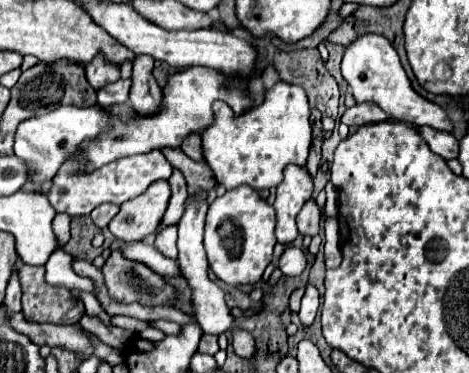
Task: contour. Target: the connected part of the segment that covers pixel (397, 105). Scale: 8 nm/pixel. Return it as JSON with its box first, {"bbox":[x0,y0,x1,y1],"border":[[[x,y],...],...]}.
{"bbox":[341,36,453,132],"border":[[[361,36],[361,40],[357,40],[357,44],[351,44],[349,48],[345,48],[341,72],[357,102],[373,102],[389,116],[403,120],[407,124],[429,126],[429,128],[441,130],[441,132],[453,132],[453,124],[447,118],[445,110],[441,110],[437,104],[425,100],[417,92],[413,92],[411,82],[399,62],[395,48],[383,36]]]}

